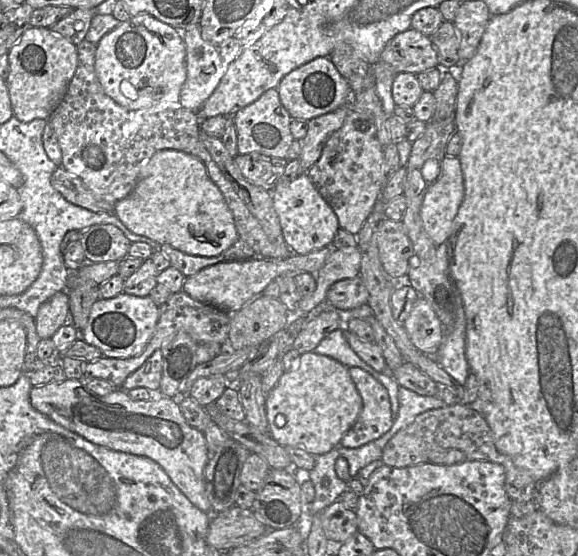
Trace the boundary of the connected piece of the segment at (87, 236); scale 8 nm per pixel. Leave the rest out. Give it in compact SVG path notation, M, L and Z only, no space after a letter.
M95 224L80 231L86 262L120 261L128 256L130 241L112 224Z

